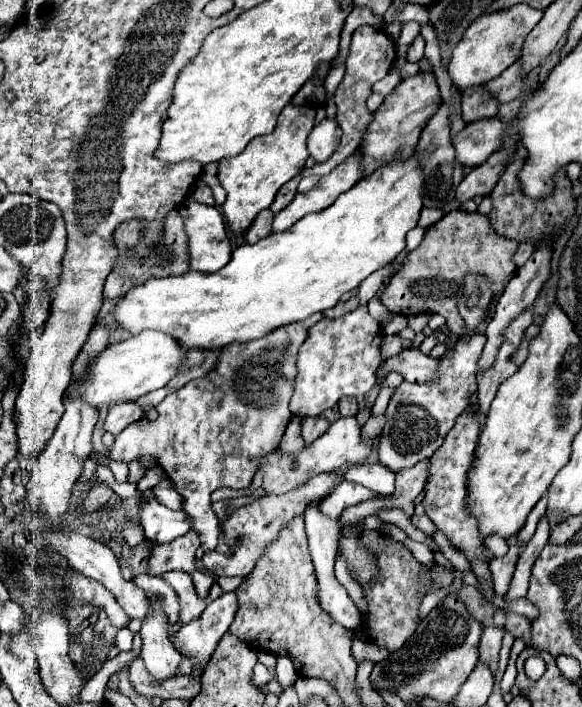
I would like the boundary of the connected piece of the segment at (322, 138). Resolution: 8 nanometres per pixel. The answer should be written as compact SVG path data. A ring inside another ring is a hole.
M323 119L319 125L313 127L313 131L307 137L309 155L317 163L323 163L333 155L339 141L341 141L341 129L337 127L335 119Z

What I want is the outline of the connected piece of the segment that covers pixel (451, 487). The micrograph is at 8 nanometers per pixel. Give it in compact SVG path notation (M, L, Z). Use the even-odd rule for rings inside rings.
M465 409L457 421L455 427L447 433L443 445L433 453L431 457L431 467L429 467L429 481L425 485L425 513L429 519L447 535L447 539L455 545L459 553L465 555L467 561L487 561L485 557L485 545L479 533L479 523L471 515L469 505L467 505L467 473L471 469L473 457L475 457L475 447L477 447L477 437L479 437L479 411Z

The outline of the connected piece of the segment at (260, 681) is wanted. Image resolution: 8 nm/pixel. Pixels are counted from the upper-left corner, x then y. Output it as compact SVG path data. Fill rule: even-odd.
M257 662L253 668L252 682L255 686L266 686L268 683L276 679L275 669L269 669L260 662Z

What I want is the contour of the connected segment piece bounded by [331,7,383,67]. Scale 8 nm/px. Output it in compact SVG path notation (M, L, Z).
M355 7L355 9L351 11L351 15L347 17L345 27L343 27L343 31L341 31L341 49L339 49L339 55L331 61L331 67L335 67L337 63L343 63L343 61L347 59L351 35L353 35L353 31L355 31L357 27L361 27L361 25L373 25L375 29L379 29L379 27L383 29L383 21L377 19L367 7Z

